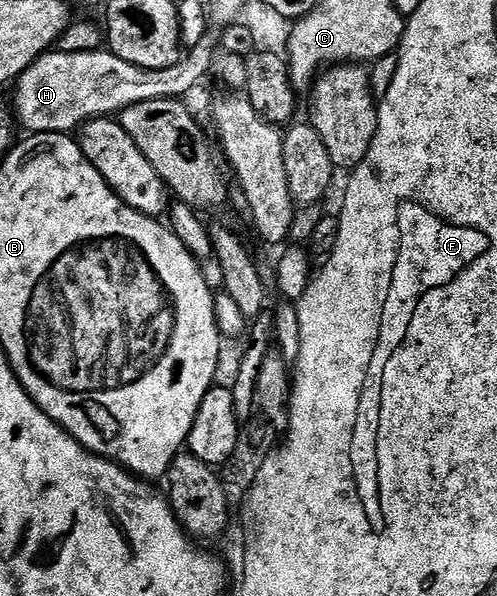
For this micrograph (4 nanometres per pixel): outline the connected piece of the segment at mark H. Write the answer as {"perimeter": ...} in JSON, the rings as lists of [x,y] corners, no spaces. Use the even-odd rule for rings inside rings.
{"perimeter":[[[59,49],[49,50],[47,53],[40,56],[39,59],[35,59],[28,68],[25,69],[23,73],[20,74],[18,80],[18,86],[20,86],[20,115],[18,111],[18,119],[25,123],[26,126],[32,133],[37,132],[59,132],[67,133],[66,131],[75,132],[81,124],[86,123],[91,119],[102,119],[105,117],[115,116],[117,113],[124,110],[125,107],[134,104],[140,104],[142,101],[154,100],[154,99],[163,99],[167,96],[168,91],[165,91],[164,88],[158,87],[156,83],[157,74],[155,72],[142,69],[133,64],[128,64],[124,60],[120,60],[118,57],[112,55],[112,53],[107,49],[99,49],[95,51],[84,51],[84,52],[66,52]]]}

